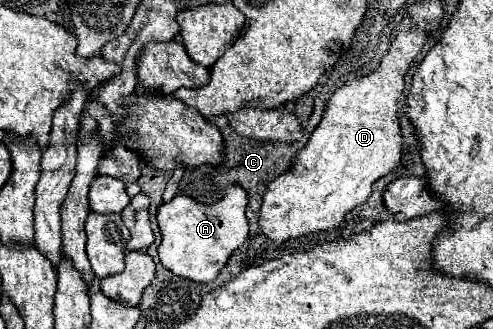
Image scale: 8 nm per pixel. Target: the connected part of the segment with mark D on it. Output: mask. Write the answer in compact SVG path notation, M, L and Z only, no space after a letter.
M403 18L391 36L389 48L383 54L383 58L377 62L377 66L357 78L347 80L327 102L327 110L319 122L319 126L313 130L309 142L305 148L301 148L293 160L293 166L287 174L275 178L269 184L269 190L263 198L261 212L259 212L259 226L261 232L271 238L273 242L285 242L289 238L297 238L311 232L321 230L333 230L341 224L343 216L353 210L355 206L363 204L371 196L371 186L375 180L391 172L399 160L403 150L403 134L399 126L397 116L397 102L405 90L405 74L415 60L417 54L423 52L423 34L427 30L419 30L419 24L413 26L417 30L411 30L411 20Z

